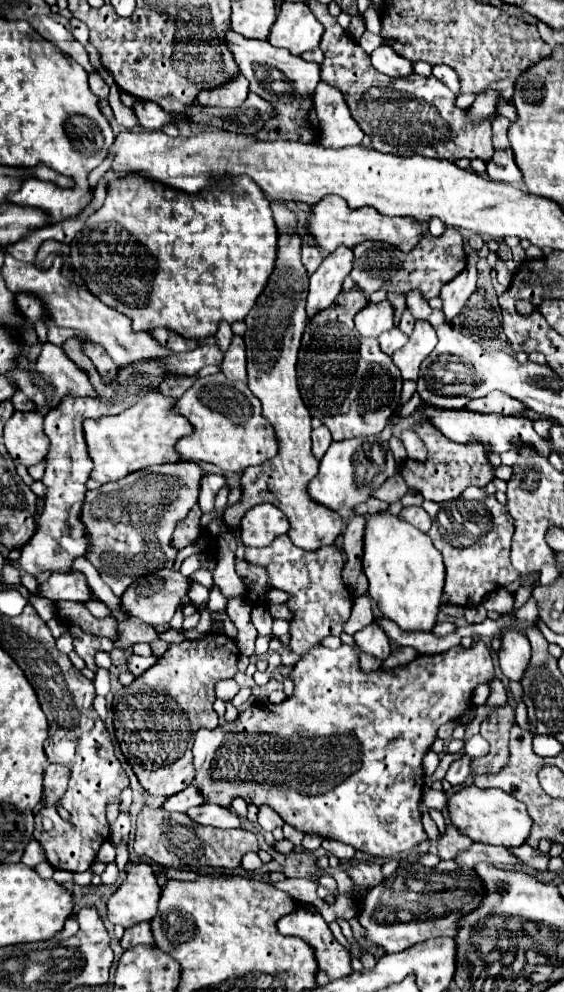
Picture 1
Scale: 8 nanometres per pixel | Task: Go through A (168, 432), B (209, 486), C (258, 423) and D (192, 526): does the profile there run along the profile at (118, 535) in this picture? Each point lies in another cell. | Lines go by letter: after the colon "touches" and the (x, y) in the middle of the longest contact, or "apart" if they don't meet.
A: touches (125, 477)
B: touches (200, 488)
C: touches (195, 461)
D: touches (176, 528)

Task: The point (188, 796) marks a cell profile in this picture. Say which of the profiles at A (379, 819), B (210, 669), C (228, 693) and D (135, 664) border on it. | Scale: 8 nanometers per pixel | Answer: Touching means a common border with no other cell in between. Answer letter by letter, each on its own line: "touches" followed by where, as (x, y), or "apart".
A: touches (199, 792)
B: touches (178, 792)
C: apart
D: apart

